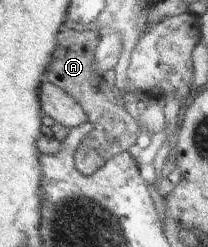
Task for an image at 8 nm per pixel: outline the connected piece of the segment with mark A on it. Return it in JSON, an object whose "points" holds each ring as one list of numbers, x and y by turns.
{"points":[[64,28,56,34,56,50,52,55,52,60,44,72,44,79,52,82,52,84,58,86,58,88,65,89,76,102,82,106,84,112,88,118,88,122,91,124,92,134,96,138,100,138,102,142,106,142,109,148,109,154,102,154,102,158,106,156,116,156,119,152,128,150,131,146,136,144,136,137,139,135,137,130,137,122,130,116,130,113,124,109,125,97,118,92,117,87,107,85,103,76,100,76,100,72,96,70,96,64,94,64,94,50,98,46,100,40,100,34,96,36,96,32,86,32,73,30,71,28]]}

